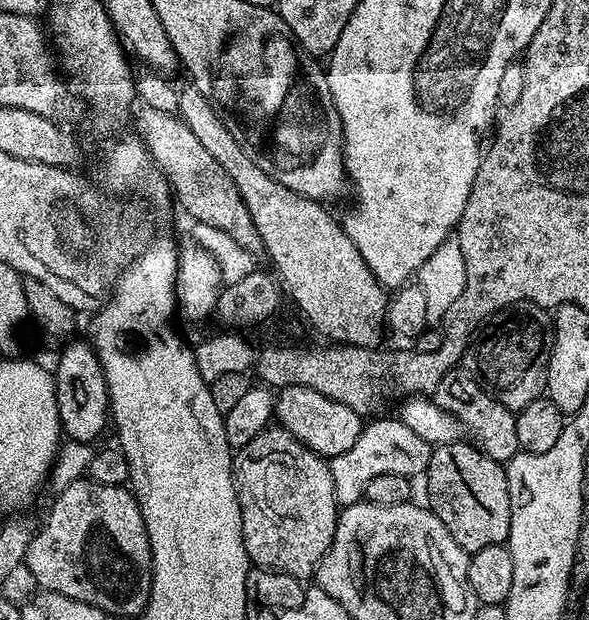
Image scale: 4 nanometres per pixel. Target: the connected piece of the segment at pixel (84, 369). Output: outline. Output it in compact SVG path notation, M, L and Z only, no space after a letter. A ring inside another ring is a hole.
M85 340L77 341L67 344L59 352L63 353L58 357L58 369L53 370L56 403L63 434L72 441L94 443L94 440L108 429L107 410L110 407L110 396L106 391L102 365L93 348Z

